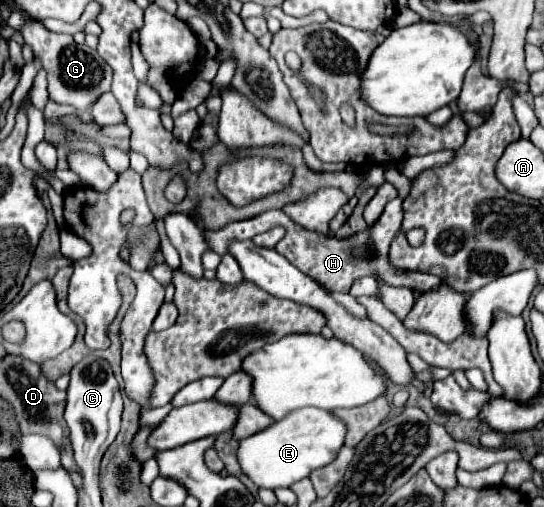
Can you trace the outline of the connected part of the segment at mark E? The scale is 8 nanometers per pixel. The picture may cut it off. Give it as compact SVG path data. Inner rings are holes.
M304 407L290 411L284 419L274 421L270 427L250 437L244 437L238 443L236 459L240 463L242 473L256 485L266 489L290 487L292 483L308 477L310 471L334 461L336 453L344 443L344 435L344 423L332 417L332 413L316 407Z

